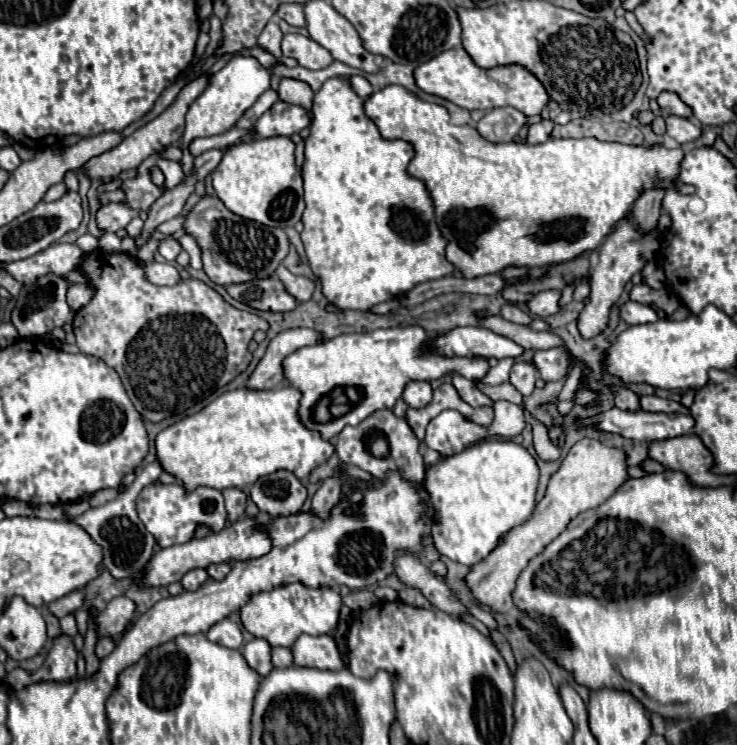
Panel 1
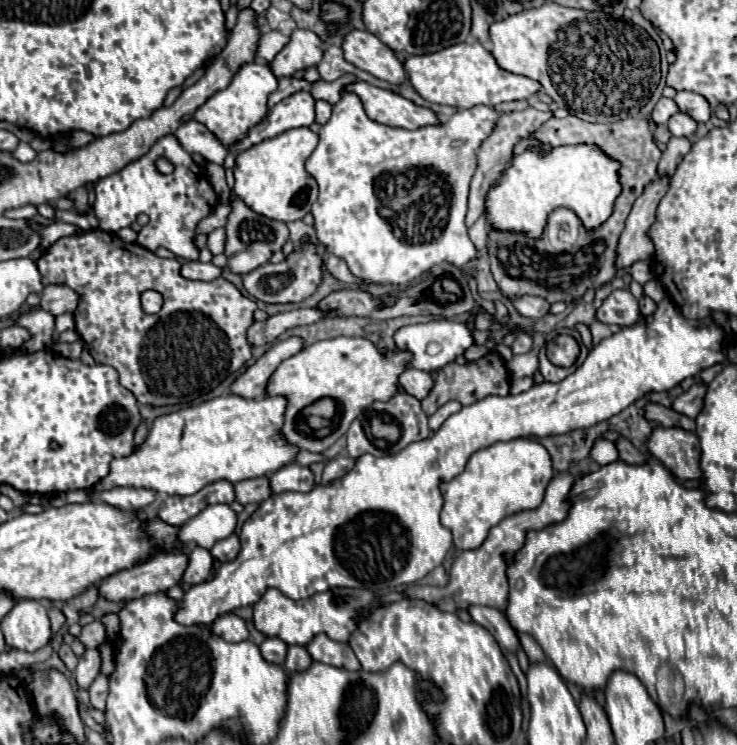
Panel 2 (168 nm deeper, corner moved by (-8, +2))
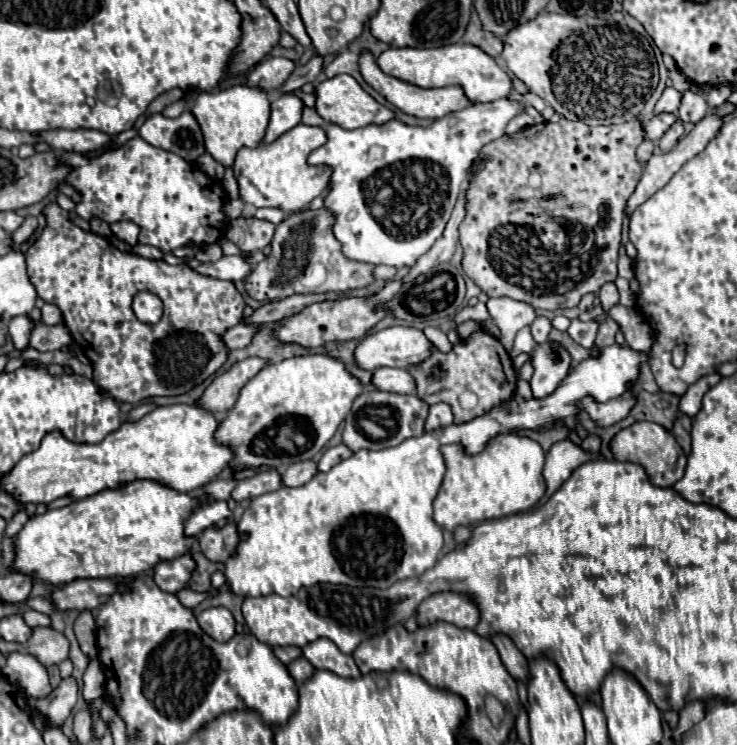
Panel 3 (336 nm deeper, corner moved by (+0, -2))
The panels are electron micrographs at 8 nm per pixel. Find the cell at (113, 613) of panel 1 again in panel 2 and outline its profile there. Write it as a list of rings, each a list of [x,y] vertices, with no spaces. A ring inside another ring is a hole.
[[[99,620],[87,624],[81,628],[81,634],[79,634],[79,642],[89,650],[89,648],[97,648],[101,642],[105,640],[105,628]]]

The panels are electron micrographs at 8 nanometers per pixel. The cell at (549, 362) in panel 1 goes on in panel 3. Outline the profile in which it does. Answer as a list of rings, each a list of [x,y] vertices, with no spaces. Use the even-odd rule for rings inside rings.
[[[549,342],[537,344],[531,352],[531,364],[535,368],[533,378],[531,378],[531,390],[535,398],[545,398],[545,394],[553,392],[553,386],[565,378],[569,366],[571,366],[571,356],[567,352],[553,352],[553,346]]]

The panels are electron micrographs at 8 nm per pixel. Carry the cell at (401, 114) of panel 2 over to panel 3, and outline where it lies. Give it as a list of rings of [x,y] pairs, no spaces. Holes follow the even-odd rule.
[[[339,74],[335,78],[329,78],[329,80],[323,80],[321,84],[317,84],[315,88],[317,92],[317,104],[315,104],[315,110],[317,114],[325,120],[325,122],[333,122],[333,124],[339,124],[341,128],[347,128],[347,130],[353,130],[353,128],[363,128],[363,126],[369,126],[369,124],[385,124],[389,120],[395,118],[393,110],[389,110],[387,106],[381,106],[373,96],[369,96],[361,86],[359,82],[349,76],[349,74]]]

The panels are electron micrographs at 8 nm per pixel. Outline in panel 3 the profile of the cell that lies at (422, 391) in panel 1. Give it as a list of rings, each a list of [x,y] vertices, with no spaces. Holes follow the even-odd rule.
[[[377,368],[373,372],[373,384],[377,390],[395,394],[415,394],[417,386],[413,376],[401,368]]]

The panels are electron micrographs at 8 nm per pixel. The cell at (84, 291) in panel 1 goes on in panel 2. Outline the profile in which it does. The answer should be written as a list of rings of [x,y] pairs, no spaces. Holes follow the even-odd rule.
[[[45,286],[41,294],[41,308],[53,316],[65,314],[65,312],[73,314],[73,310],[77,308],[77,302],[79,302],[79,296],[69,286]]]

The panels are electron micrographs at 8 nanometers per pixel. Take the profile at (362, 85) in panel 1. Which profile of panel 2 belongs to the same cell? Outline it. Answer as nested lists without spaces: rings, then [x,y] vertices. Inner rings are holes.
[[[349,74],[337,78],[337,82],[317,80],[317,82],[313,82],[313,86],[311,86],[311,94],[313,94],[315,100],[327,100],[329,104],[337,104],[339,98],[341,98],[343,86],[349,84],[349,82],[355,82],[355,78],[349,76]]]

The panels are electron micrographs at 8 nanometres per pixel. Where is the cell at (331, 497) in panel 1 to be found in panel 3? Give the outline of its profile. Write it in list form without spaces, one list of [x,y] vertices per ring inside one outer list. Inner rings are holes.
[[[339,444],[339,446],[333,446],[333,448],[327,448],[325,454],[321,456],[321,460],[317,462],[317,468],[319,472],[329,472],[333,466],[337,466],[339,462],[343,462],[345,458],[349,458],[353,452],[345,446],[345,444]]]

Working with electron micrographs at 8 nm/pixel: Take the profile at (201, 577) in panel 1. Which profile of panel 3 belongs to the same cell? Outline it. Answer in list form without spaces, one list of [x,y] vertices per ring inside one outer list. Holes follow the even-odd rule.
[[[187,552],[179,558],[167,560],[167,562],[159,562],[153,570],[153,578],[157,582],[157,586],[165,592],[179,592],[181,588],[185,588],[195,572],[195,560],[193,556]]]

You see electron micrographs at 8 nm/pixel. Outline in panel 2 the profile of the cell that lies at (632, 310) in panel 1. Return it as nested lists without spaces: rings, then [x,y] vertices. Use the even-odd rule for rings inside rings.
[[[613,290],[597,308],[595,318],[603,324],[633,326],[639,320],[639,302],[629,290]]]

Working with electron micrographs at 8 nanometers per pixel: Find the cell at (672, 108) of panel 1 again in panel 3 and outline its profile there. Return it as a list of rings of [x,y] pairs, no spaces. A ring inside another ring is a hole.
[[[687,90],[681,98],[681,106],[679,106],[677,114],[679,114],[681,122],[693,122],[695,124],[707,114],[707,102],[703,100],[701,94]]]

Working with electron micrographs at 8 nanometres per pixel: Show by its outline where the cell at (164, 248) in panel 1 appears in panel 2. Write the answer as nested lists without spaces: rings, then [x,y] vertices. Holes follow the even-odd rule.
[[[171,134],[159,138],[151,146],[149,154],[143,154],[141,158],[137,158],[137,162],[129,162],[125,170],[119,170],[109,178],[101,178],[95,184],[95,196],[97,198],[93,210],[99,218],[101,230],[117,232],[125,226],[131,226],[139,214],[147,214],[149,224],[141,228],[139,244],[151,252],[163,246],[183,260],[197,260],[199,250],[193,244],[195,228],[199,220],[209,216],[219,204],[219,198],[211,182],[207,180],[205,170],[193,162],[191,154],[185,152]],[[157,158],[167,158],[175,170],[171,174],[157,172]],[[193,204],[199,204],[199,208],[185,208]]]

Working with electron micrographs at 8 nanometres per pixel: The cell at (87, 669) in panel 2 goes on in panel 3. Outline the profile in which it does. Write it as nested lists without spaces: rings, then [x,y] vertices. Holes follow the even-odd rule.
[[[73,676],[63,678],[61,684],[47,698],[31,698],[31,704],[37,706],[51,722],[51,726],[61,726],[71,714],[79,698],[79,686]]]

